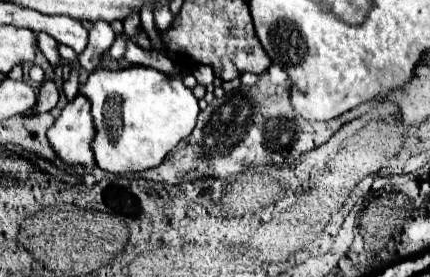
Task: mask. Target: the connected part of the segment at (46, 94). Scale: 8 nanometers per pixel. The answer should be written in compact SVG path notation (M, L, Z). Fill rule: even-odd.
M53 79L45 81L39 89L39 99L37 99L37 105L33 109L33 113L43 113L43 111L51 111L59 101L59 89L57 89L57 83Z

